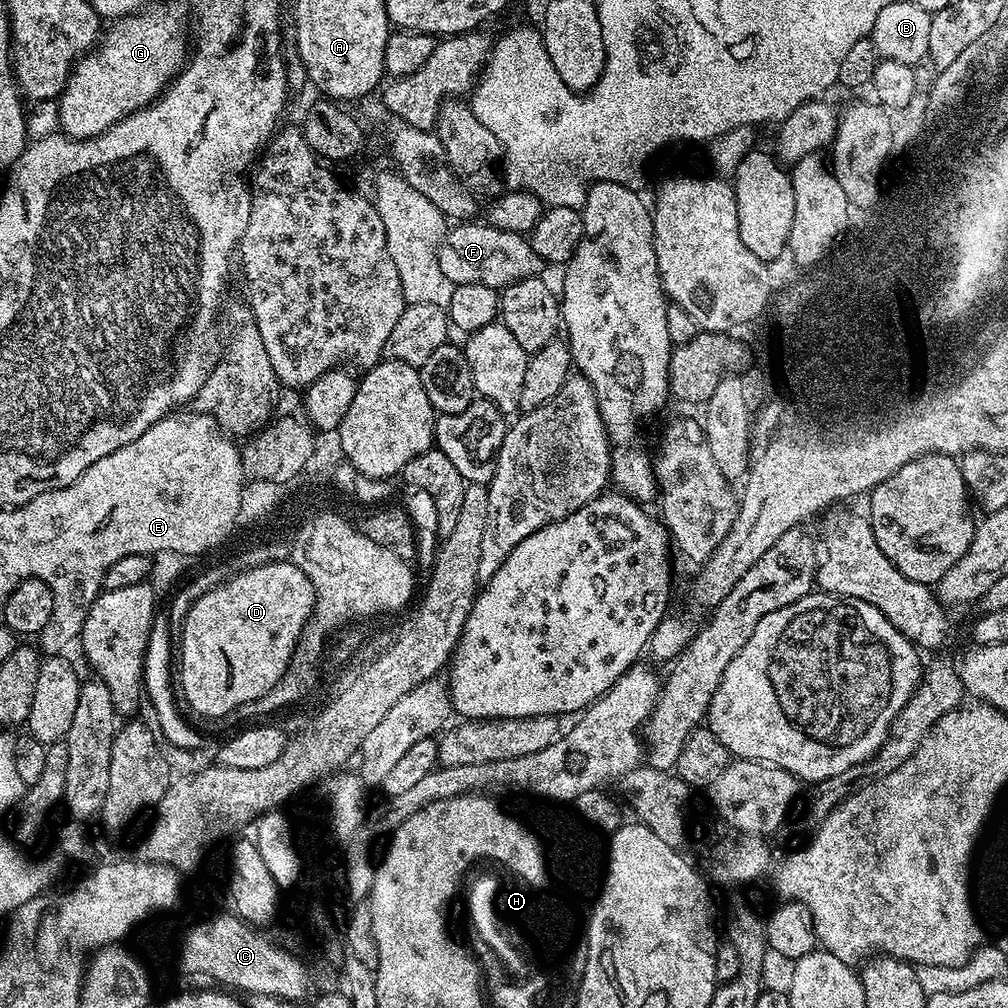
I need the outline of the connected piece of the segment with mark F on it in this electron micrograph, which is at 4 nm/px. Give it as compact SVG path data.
M460 222L449 227L436 247L440 271L452 284L485 284L500 290L541 271L542 261L532 249L531 239L519 232L503 232L487 222L476 223Z

